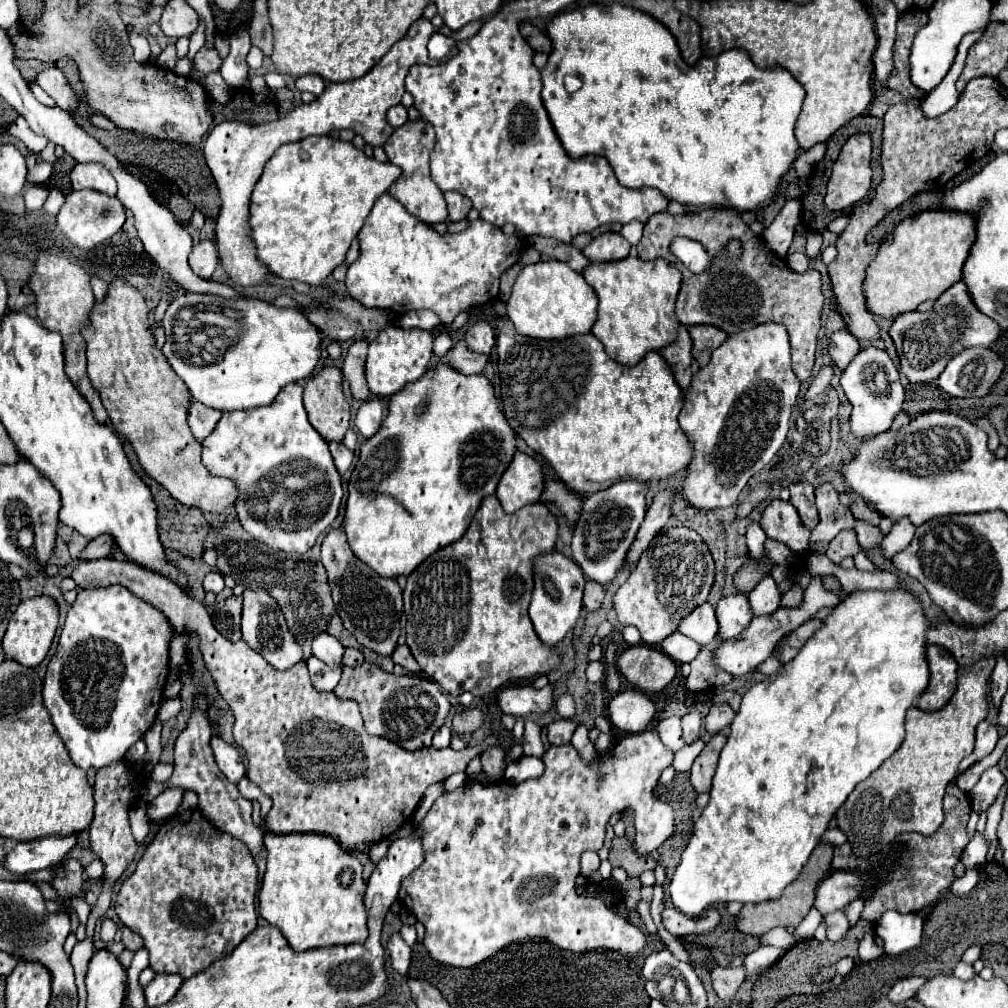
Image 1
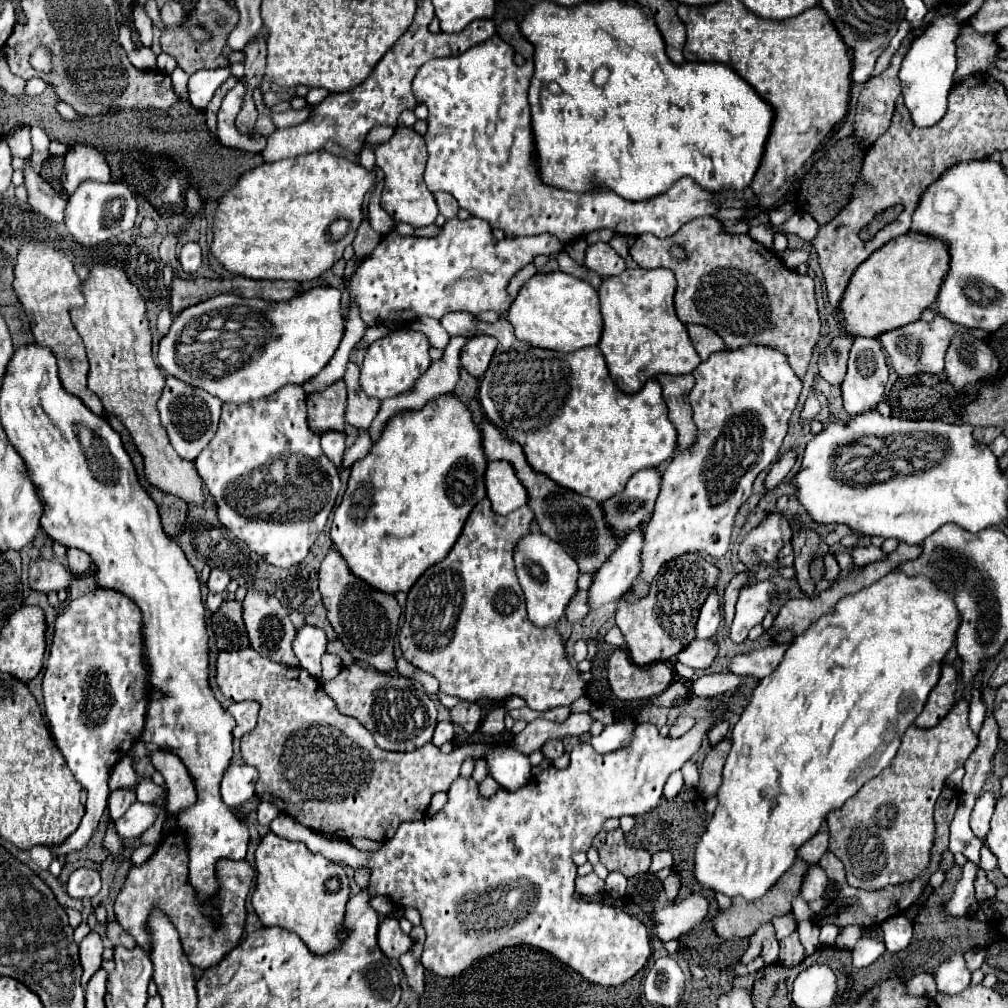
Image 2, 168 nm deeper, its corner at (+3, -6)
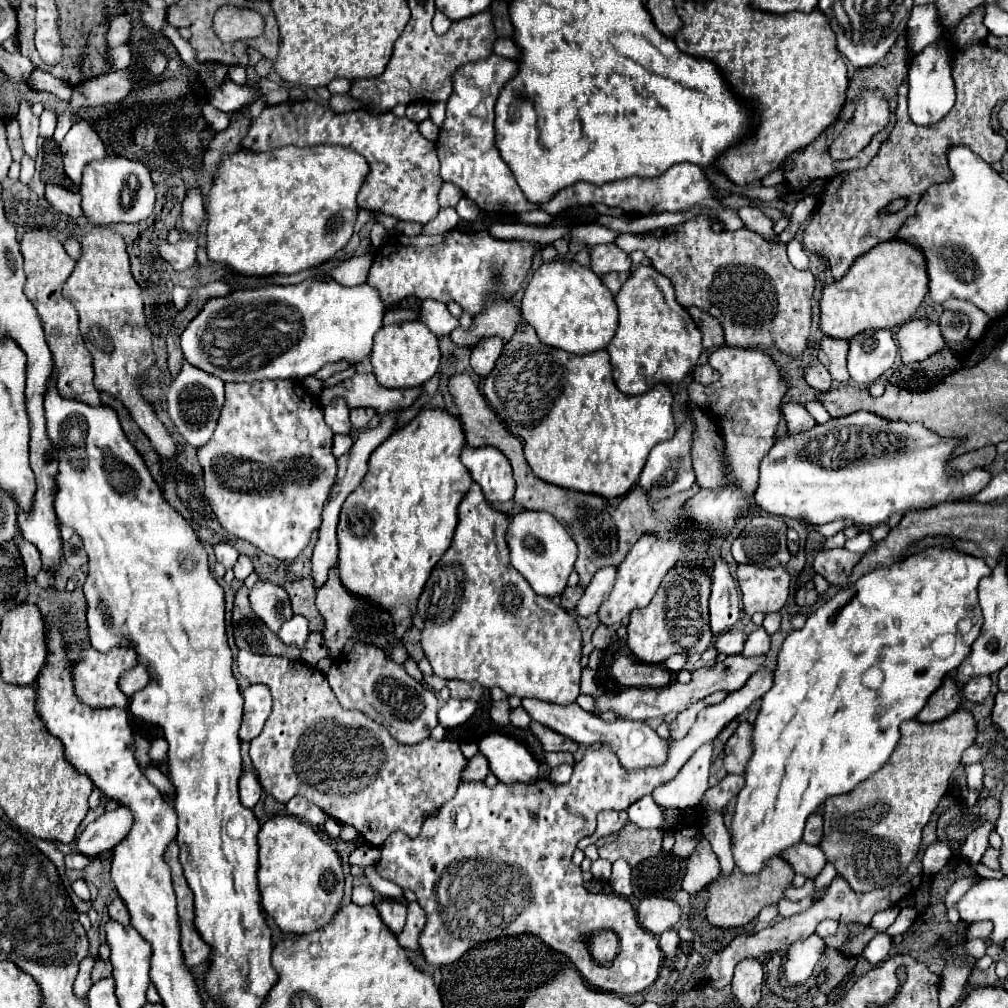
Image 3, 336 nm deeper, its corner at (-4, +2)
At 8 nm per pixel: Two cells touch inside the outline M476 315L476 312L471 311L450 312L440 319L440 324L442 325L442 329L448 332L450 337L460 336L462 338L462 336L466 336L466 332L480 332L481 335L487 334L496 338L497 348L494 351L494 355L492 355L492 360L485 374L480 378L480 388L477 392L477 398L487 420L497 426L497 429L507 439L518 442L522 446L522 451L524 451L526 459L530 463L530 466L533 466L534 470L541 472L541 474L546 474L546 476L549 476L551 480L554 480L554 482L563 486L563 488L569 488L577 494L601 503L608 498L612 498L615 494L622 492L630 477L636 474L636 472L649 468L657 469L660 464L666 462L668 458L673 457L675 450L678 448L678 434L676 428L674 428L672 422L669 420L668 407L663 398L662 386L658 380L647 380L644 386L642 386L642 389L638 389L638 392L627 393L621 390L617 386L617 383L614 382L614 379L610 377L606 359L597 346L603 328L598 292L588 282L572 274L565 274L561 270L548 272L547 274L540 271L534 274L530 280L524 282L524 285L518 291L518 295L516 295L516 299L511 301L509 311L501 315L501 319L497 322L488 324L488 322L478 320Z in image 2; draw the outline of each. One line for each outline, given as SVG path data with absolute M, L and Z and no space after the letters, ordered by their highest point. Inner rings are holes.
M561 270L547 274L540 271L524 282L506 315L518 340L558 352L574 352L598 345L603 328L597 289Z
M456 311L440 319L442 329L450 337L466 336L466 332L480 332L494 336L497 348L479 381L477 398L483 414L509 440L518 442L534 470L546 474L563 488L601 503L624 490L633 474L643 469L658 468L672 458L677 450L677 430L668 416L658 380L647 380L638 392L627 393L610 377L606 359L598 346L588 346L574 352L545 350L516 338L507 315L493 324L478 320L476 312Z

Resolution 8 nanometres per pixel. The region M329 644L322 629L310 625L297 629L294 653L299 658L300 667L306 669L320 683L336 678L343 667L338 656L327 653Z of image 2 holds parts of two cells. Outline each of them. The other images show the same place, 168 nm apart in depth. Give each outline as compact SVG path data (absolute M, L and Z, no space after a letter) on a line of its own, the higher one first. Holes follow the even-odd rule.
M310 625L297 629L293 645L294 653L299 658L300 667L306 669L314 678L321 675L321 658L327 654L329 644L322 629Z
M332 653L325 654L324 657L321 658L321 675L317 680L323 683L332 680L332 678L336 678L340 670L342 670L342 667L343 664L338 656Z

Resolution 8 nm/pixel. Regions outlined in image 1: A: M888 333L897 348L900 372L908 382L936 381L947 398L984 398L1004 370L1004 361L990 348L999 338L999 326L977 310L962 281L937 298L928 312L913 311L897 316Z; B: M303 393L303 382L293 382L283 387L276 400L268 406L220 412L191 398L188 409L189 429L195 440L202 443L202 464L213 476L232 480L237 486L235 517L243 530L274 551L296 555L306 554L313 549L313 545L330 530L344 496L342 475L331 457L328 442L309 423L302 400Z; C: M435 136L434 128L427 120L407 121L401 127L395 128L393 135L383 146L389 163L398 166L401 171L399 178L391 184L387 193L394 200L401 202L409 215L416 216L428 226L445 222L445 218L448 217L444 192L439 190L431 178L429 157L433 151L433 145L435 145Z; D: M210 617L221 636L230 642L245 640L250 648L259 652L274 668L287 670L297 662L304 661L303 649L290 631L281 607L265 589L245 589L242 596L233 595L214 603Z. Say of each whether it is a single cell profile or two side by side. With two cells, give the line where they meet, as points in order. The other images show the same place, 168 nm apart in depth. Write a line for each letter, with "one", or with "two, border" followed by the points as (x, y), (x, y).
A: two, border (989, 347), (971, 345), (955, 353), (948, 360), (936, 381)
B: two, border (222, 412), (216, 425), (201, 442)
C: one
D: two, border (242, 596), (240, 621), (242, 638)

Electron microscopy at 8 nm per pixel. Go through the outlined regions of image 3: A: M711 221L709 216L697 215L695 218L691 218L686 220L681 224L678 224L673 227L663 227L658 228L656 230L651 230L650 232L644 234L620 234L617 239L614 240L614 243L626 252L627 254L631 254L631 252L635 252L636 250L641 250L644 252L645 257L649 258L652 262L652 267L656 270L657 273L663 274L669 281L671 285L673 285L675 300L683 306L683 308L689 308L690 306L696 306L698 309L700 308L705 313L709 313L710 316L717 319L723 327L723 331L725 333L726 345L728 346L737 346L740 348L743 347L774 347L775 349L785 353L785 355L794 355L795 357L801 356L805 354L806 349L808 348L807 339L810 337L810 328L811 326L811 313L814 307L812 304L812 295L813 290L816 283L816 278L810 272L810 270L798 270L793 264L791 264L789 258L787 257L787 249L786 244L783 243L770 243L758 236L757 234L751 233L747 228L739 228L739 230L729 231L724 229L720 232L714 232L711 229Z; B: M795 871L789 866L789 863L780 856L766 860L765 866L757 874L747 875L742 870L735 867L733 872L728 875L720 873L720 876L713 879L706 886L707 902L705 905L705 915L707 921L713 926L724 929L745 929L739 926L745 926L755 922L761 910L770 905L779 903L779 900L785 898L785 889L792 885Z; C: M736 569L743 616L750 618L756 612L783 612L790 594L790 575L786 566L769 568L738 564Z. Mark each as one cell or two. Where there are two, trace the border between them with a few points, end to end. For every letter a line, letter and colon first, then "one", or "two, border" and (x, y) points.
A: one
B: one
C: one

